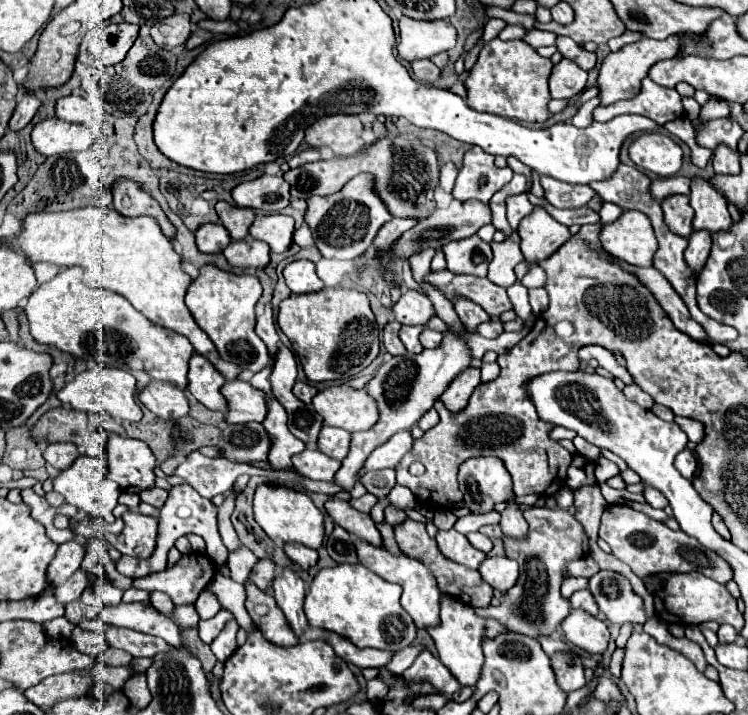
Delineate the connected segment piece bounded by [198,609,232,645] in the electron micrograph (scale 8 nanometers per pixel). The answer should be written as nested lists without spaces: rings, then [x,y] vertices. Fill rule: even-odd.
[[[222,609],[216,617],[212,617],[212,619],[202,619],[200,623],[198,623],[198,633],[200,633],[200,639],[204,641],[204,643],[212,643],[216,637],[218,637],[218,633],[224,629],[224,625],[226,625],[226,621],[232,617],[232,613],[230,611],[226,611],[226,609]]]

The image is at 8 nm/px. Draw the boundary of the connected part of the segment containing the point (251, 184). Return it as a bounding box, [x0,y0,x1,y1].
[232,175,290,213]

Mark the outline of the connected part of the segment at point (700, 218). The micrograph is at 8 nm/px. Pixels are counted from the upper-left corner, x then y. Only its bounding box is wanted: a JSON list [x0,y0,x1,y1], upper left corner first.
[690,177,732,233]

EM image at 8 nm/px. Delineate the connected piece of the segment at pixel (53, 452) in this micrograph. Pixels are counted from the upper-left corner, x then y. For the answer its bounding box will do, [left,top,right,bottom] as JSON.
[44,443,78,471]

